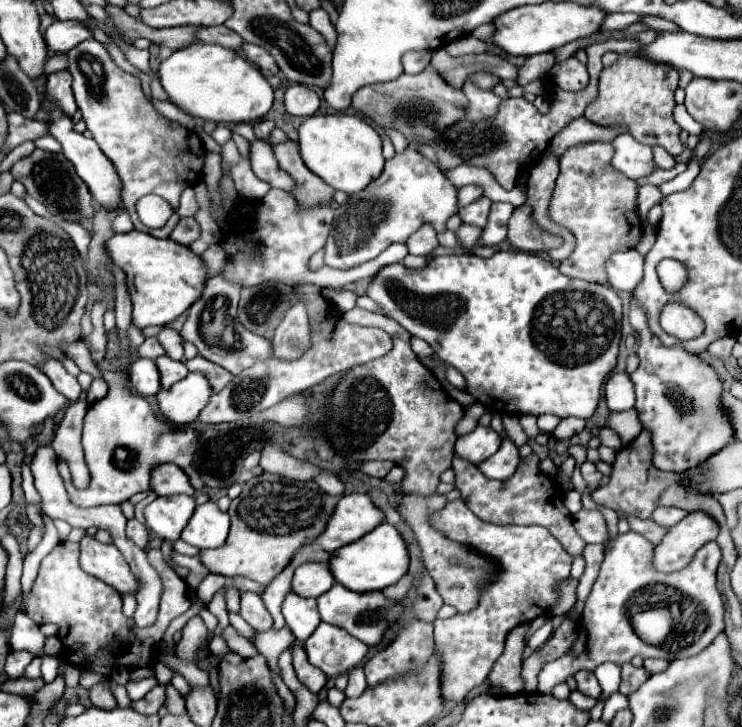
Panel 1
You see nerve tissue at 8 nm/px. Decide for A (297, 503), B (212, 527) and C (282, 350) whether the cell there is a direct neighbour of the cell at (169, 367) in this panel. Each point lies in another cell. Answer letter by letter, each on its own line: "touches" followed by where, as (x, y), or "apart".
A: apart
B: apart
C: apart

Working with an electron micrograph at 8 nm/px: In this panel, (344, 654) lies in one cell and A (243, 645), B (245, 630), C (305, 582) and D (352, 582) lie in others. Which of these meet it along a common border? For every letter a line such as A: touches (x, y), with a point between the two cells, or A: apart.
A: apart
B: apart
C: apart
D: apart

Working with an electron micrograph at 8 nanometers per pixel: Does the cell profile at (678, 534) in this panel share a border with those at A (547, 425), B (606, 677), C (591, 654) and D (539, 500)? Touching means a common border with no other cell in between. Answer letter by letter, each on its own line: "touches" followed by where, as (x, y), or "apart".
A: apart
B: apart
C: touches (679, 569)
D: apart

